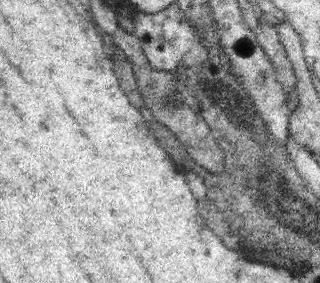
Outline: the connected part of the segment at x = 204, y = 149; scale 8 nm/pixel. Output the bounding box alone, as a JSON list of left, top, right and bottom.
[114,28,224,174]

